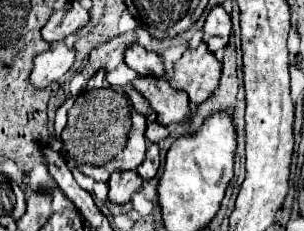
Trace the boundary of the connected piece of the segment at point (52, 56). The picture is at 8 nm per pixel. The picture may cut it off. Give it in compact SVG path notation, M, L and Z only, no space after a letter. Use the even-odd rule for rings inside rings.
M59 42L35 58L29 80L35 88L45 88L51 82L63 78L67 70L73 66L73 62L75 62L75 48L69 48L65 42Z

